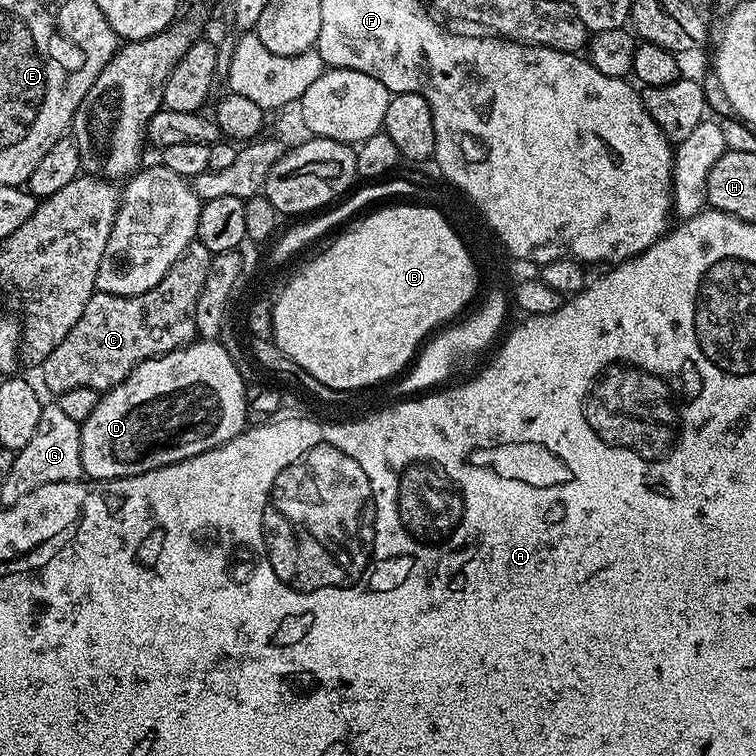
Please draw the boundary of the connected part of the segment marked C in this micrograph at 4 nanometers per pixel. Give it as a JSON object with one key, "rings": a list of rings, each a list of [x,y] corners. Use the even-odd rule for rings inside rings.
{"rings":[[[195,239],[170,266],[166,278],[146,294],[115,296],[96,291],[86,302],[82,318],[74,322],[74,330],[44,359],[45,386],[53,394],[74,390],[74,386],[90,386],[103,394],[124,381],[142,361],[192,343],[197,339],[194,310],[198,310],[198,294],[202,294],[206,274],[210,274],[213,255]]]}

